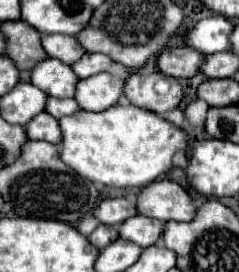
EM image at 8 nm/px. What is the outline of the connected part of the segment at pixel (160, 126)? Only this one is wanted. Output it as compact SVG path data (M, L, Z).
M111 106L103 112L79 110L59 118L63 134L59 156L79 176L115 188L143 188L167 174L175 152L185 152L189 136L175 124L137 106Z

